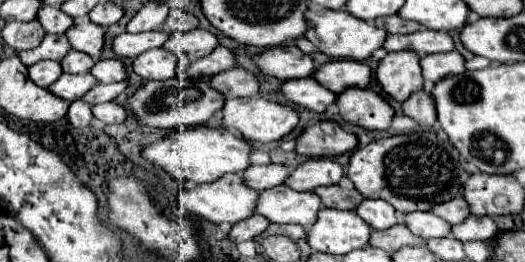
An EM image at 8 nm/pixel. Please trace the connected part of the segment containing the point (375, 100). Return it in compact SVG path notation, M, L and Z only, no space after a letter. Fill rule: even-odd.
M347 88L335 100L345 122L367 130L387 130L393 118L393 108L379 94L367 88Z

